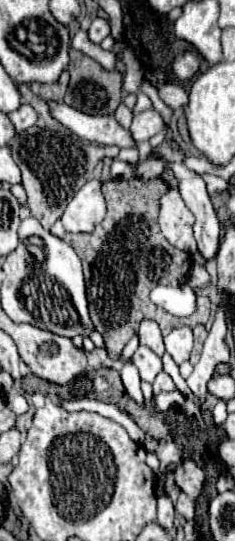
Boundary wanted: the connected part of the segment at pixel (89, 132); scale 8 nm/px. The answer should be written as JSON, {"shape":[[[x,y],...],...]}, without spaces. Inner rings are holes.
{"shape":[[[63,101],[57,103],[55,109],[51,109],[51,115],[71,129],[77,137],[87,139],[95,145],[117,145],[117,147],[137,147],[135,139],[131,139],[131,131],[121,127],[121,123],[111,117],[99,117],[99,115],[87,115],[83,111],[77,111]]]}

